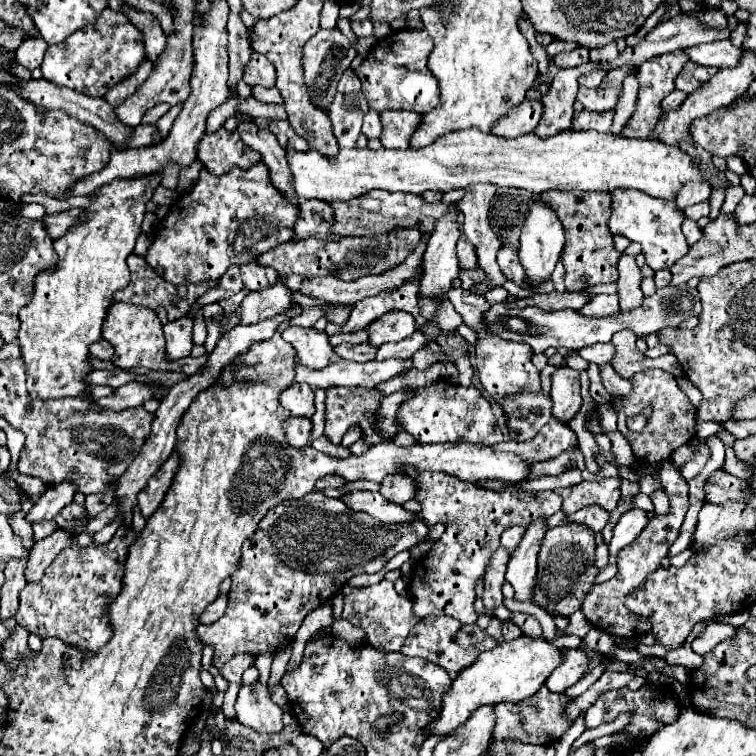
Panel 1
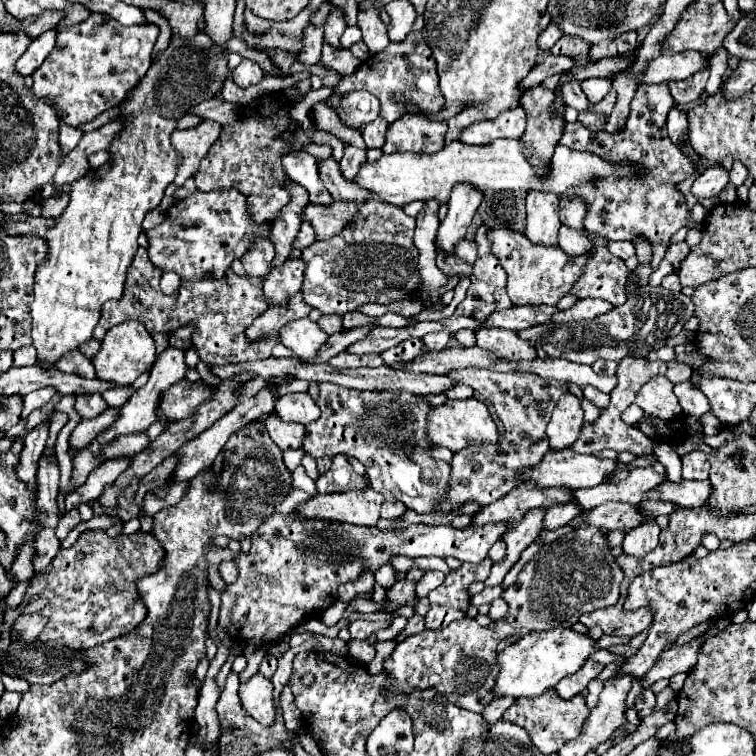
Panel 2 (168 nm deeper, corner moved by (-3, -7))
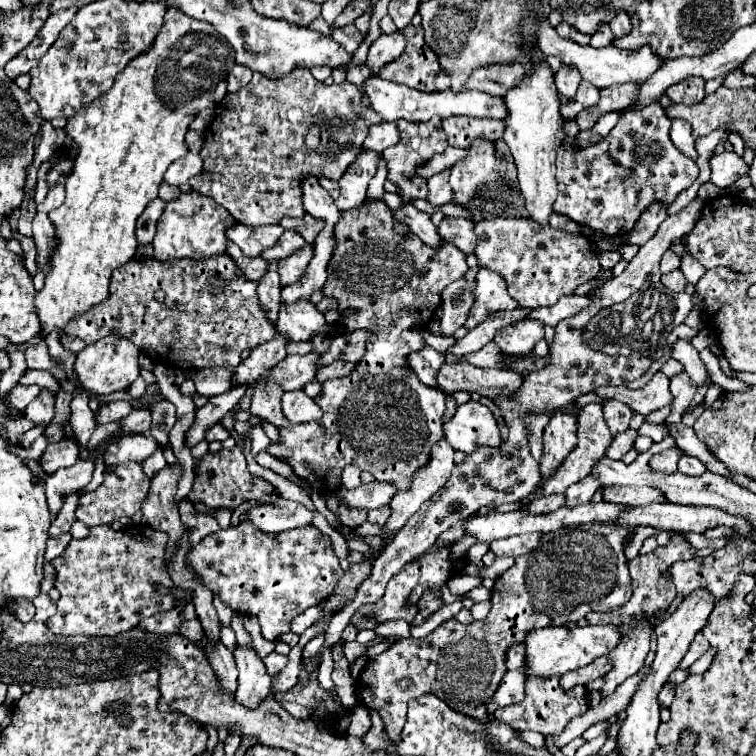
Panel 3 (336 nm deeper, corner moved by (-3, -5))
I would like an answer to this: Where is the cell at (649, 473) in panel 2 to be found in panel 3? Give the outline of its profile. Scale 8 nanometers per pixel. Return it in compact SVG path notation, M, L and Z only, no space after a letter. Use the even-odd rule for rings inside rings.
M673 446L665 452L659 452L651 458L651 466L657 470L657 472L663 472L663 474L671 474L671 472L677 472L677 462L679 458L683 456L683 450Z

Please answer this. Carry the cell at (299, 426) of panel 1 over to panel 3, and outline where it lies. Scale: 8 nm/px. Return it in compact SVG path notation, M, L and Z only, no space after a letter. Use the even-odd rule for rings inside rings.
M259 378L255 380L255 394L251 396L251 414L259 416L267 422L271 422L273 426L283 426L287 424L287 418L281 412L281 396L283 390L279 390L279 386L263 386L263 382L259 382Z

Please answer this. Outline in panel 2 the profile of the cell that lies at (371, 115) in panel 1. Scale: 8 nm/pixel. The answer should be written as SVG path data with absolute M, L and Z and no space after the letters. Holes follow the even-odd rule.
M377 118L373 122L369 122L363 128L363 140L367 144L367 148L381 148L385 142L385 132L387 132L387 122L383 118Z

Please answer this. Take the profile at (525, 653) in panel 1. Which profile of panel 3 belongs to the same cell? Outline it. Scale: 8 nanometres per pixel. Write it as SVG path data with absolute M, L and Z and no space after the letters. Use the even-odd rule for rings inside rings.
M611 624L531 630L525 640L525 648L527 648L525 666L527 666L529 674L535 674L539 678L561 676L569 670L577 670L577 668L591 664L599 656L605 656L607 652L611 652L619 644L619 640L621 640L621 630Z

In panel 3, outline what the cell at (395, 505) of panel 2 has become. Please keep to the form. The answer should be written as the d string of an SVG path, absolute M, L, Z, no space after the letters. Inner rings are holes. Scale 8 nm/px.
M383 506L383 508L377 508L377 510L369 510L369 516L367 516L367 522L383 526L383 522L387 522L389 514L391 514L389 506Z

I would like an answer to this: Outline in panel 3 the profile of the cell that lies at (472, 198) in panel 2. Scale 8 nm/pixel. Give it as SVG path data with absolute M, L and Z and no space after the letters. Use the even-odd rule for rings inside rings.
M489 140L471 142L467 148L467 158L451 166L451 188L453 188L453 202L459 206L467 206L473 198L477 186L495 166L495 146Z

